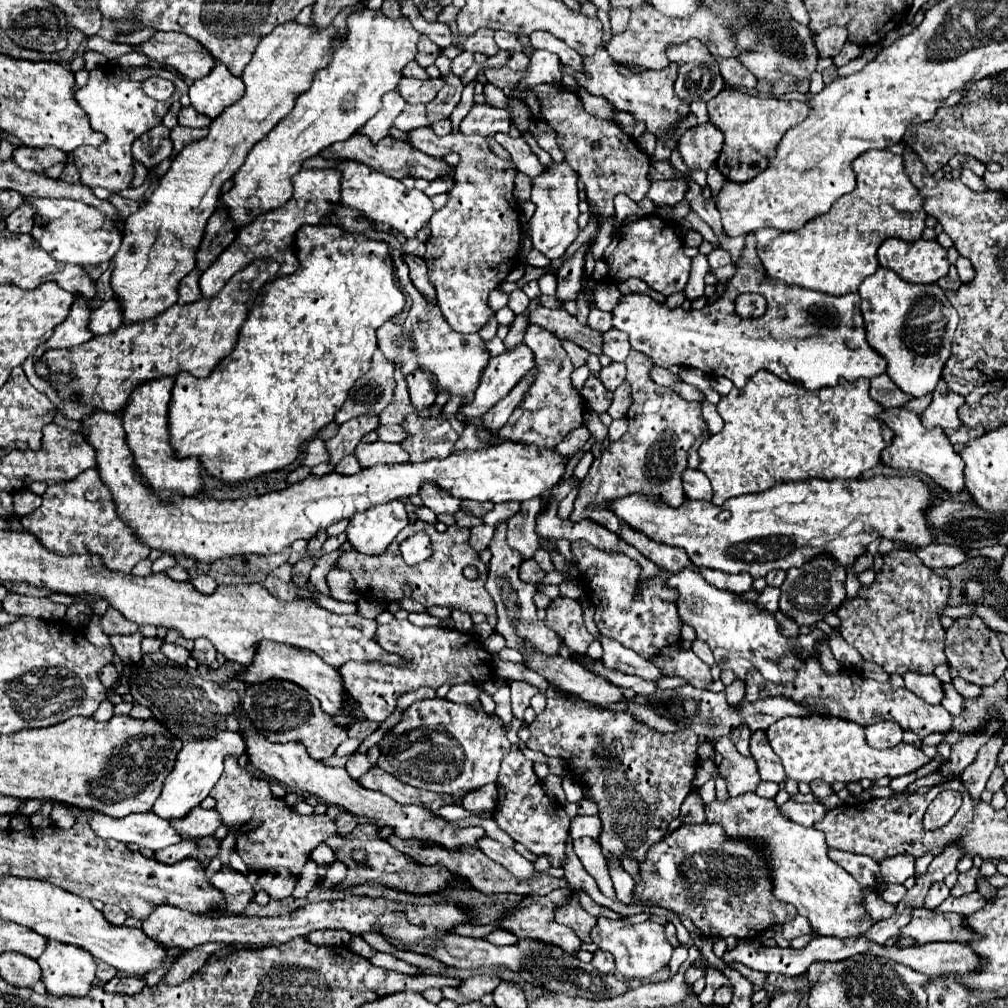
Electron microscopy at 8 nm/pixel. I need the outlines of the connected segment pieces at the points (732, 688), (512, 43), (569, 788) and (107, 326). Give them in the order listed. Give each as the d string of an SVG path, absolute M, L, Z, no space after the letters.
M735 680L733 684L729 684L725 688L725 694L727 694L729 704L741 704L741 698L745 696L745 684L743 684L743 680Z
M503 30L494 32L494 40L500 49L509 50L509 52L521 52L521 48L523 48L515 34L509 34Z
M566 776L562 780L562 788L569 802L577 803L583 799L583 790L579 782L575 782L571 776Z
M111 298L109 302L105 302L99 310L91 314L87 328L93 336L103 336L117 330L119 326L121 326L121 310L117 306L117 300Z

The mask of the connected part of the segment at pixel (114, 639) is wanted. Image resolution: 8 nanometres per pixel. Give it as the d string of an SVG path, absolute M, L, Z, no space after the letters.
M137 630L129 636L123 636L123 634L115 634L115 636L109 636L111 638L111 644L115 648L115 652L119 654L119 658L123 660L125 666L129 666L129 662L137 662L137 658L141 658L141 640L143 640L143 634Z

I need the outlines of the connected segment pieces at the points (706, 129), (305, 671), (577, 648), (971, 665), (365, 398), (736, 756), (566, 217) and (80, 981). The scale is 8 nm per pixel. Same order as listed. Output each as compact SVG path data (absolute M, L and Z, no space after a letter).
M707 122L685 130L679 138L677 150L691 170L709 170L715 166L721 154L721 146L723 146L721 132Z
M261 640L257 650L255 650L253 662L241 670L239 680L253 686L253 684L261 684L267 680L275 680L275 678L293 682L293 684L301 686L303 690L309 690L309 694L321 702L321 708L327 714L337 714L343 706L349 706L349 708L357 706L357 702L347 702L347 692L341 684L339 670L325 664L321 658L317 658L317 654L307 654L307 652L291 648L291 646L279 646L277 642Z
M563 596L555 598L547 608L545 626L555 630L559 638L579 656L587 654L587 648L593 642L593 636L583 624L581 604L577 600L569 600Z
M977 614L961 616L953 622L953 626L947 630L945 656L947 656L947 664L957 670L959 678L971 684L995 684L1007 668L1007 660L1001 652L997 634L989 630Z
M381 350L373 354L371 368L365 376L361 376L355 386L349 390L349 398L341 406L341 410L335 414L335 422L343 424L349 418L357 418L365 412L381 414L383 408L391 402L393 398L393 362L383 356Z
M721 736L715 742L715 750L723 756L723 762L719 764L719 772L727 782L729 794L735 798L747 792L755 792L759 784L759 772L755 760L741 756L729 736Z
M553 164L549 170L545 170L545 174L533 178L531 202L537 206L537 210L531 218L531 242L533 242L533 248L545 254L549 260L561 258L579 234L579 224L577 224L579 196L577 194L579 194L577 172L567 164Z
M47 942L45 952L37 958L41 966L41 982L47 992L61 996L87 996L95 980L95 958L77 950L77 946L65 946L63 942Z

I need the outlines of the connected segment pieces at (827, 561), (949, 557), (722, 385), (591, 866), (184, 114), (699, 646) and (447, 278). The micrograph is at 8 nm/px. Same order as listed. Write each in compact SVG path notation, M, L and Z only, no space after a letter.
M815 558L801 568L787 570L787 578L781 584L779 610L795 620L797 626L813 626L829 612L837 610L845 600L845 570L837 570L831 558Z
M931 544L927 548L921 548L921 550L915 550L917 556L921 558L921 562L931 568L931 570L937 570L937 568L953 568L953 566L959 566L967 560L967 554L965 554L965 548L963 546L947 546L947 544Z
M711 378L711 388L721 396L727 396L733 390L733 382L729 382L727 378Z
M593 838L573 840L573 850L579 856L583 868L595 878L599 890L605 896L615 898L615 890L613 890L613 884L611 884L609 868L607 868L607 862L605 862L603 854L601 854L601 846L597 846L597 840L593 840Z
M193 106L181 108L177 114L177 122L181 126L189 126L189 128L207 128L209 126L209 118L197 114L197 110L193 110Z
M695 640L693 642L693 648L691 648L705 664L709 664L709 666L713 666L715 664L715 658L713 658L713 652L711 652L711 648L705 644L705 642L701 642L701 640Z
M431 128L413 130L409 134L411 134L411 144L429 156L447 156L451 152L459 154L459 164L455 170L455 186L449 192L449 200L441 210L437 210L431 216L431 238L427 240L425 262L429 268L429 280L437 290L437 306L441 308L441 314L447 320L447 324L459 334L479 332L487 324L487 320L495 314L489 306L485 306L489 292L495 290L507 278L507 274L519 264L521 226L513 198L517 168L511 160L499 158L489 148L483 136L465 136L461 132L435 136Z

